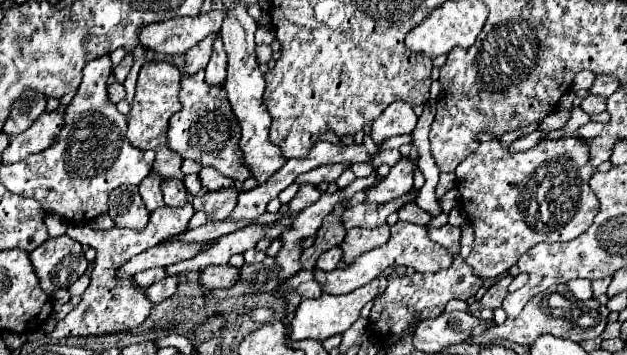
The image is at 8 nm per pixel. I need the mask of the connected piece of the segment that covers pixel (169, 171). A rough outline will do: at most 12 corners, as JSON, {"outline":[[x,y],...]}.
{"outline":[[145,63],[127,121],[133,147],[157,153],[161,179],[183,179],[167,145],[181,73]]}

